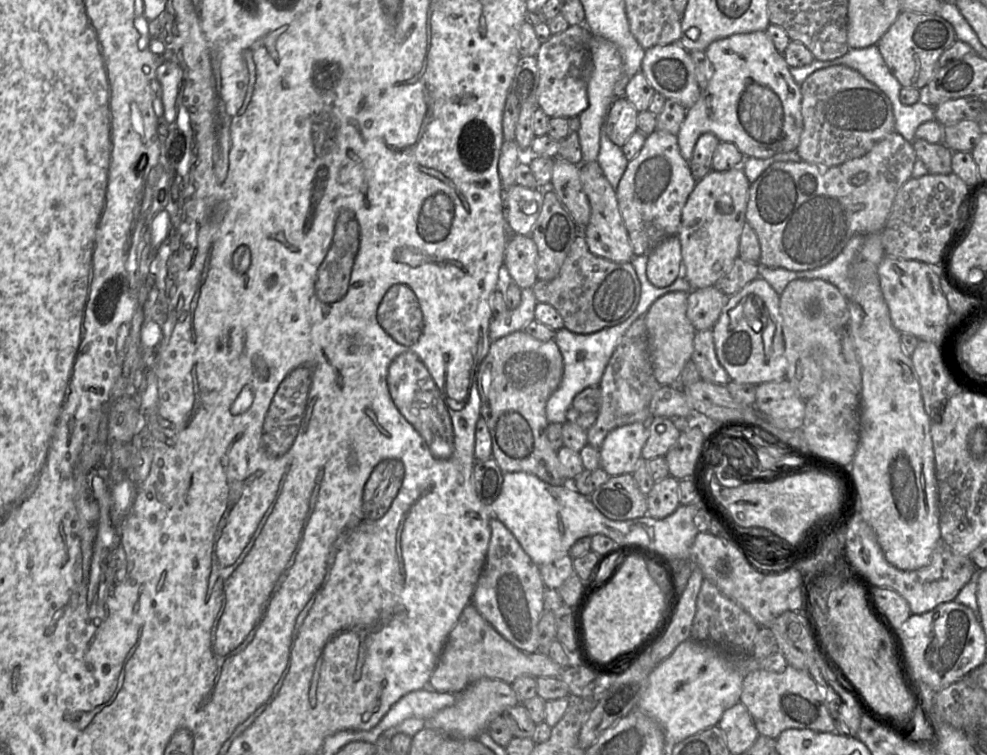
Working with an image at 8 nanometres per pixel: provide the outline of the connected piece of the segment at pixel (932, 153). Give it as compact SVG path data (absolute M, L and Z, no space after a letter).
M916 138L912 143L916 156L929 171L929 174L952 173L951 151L944 143L932 144L924 139Z

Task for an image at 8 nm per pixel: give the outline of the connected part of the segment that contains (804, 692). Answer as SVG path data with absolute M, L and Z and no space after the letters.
M788 665L781 673L756 669L743 681L740 701L748 709L759 735L777 739L787 729L835 732L834 720L816 682L807 671Z

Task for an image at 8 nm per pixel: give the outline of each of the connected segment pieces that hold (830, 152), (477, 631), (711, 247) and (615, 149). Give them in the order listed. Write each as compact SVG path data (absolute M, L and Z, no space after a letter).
M835 65L812 73L801 84L803 131L795 150L808 163L836 166L869 152L873 146L895 131L889 97L858 71Z
M469 603L447 637L428 687L437 692L459 694L469 684L481 678L512 684L521 676L559 678L563 668L545 651L526 653L512 645L484 619L473 603Z
M741 166L723 172L711 169L704 178L697 180L683 208L677 234L682 248L682 275L691 289L716 286L739 256L750 184Z
M604 124L600 133L600 150L597 162L612 188L616 190L629 161L625 157L622 148L609 139L604 130Z

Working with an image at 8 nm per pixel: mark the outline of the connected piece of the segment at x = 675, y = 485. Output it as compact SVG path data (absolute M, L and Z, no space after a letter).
M670 475L655 482L647 494L647 515L655 519L663 519L676 510L680 505L679 482Z

